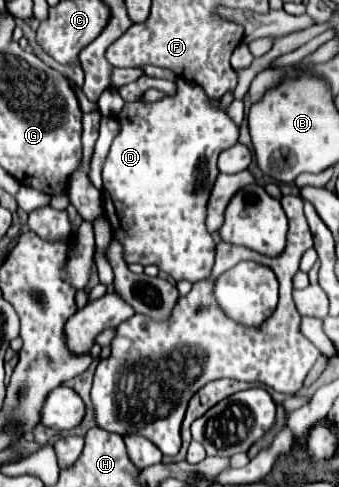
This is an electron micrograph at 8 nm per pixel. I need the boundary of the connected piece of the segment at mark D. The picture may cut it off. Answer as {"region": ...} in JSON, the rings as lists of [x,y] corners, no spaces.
{"region":[[[180,78],[178,94],[174,98],[166,96],[158,102],[144,102],[142,98],[138,98],[136,102],[124,104],[120,114],[114,116],[120,124],[120,132],[112,140],[110,152],[102,168],[104,214],[112,224],[112,238],[124,246],[124,260],[128,264],[156,264],[176,282],[188,280],[194,284],[198,280],[210,278],[216,244],[204,226],[206,200],[218,176],[218,154],[234,146],[240,136],[238,124],[234,124],[234,120],[230,120],[226,112],[230,102],[232,94],[226,94],[220,100],[220,106],[214,106],[198,84]]]}

